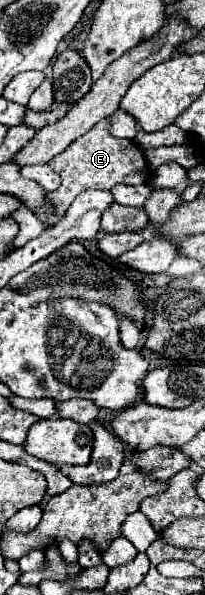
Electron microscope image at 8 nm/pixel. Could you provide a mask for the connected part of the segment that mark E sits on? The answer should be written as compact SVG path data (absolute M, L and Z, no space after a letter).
M107 119L99 121L85 135L81 135L77 141L73 141L69 149L65 149L61 155L57 155L49 161L49 165L63 179L61 187L57 191L49 193L49 203L53 203L53 207L57 207L57 215L63 215L69 209L69 205L73 203L73 199L79 193L83 193L85 189L111 189L119 183L137 185L137 183L145 183L149 179L151 171L147 169L143 151L139 147L135 147L133 141L129 141L129 139L111 137L107 127L109 127Z

